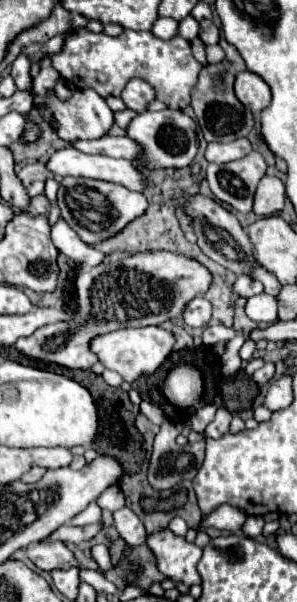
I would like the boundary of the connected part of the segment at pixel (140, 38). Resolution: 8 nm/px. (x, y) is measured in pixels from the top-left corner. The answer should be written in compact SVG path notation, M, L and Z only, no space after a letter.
M73 28L69 34L63 34L63 48L47 56L61 78L73 88L93 88L101 98L109 98L121 96L121 90L131 78L141 78L157 90L157 100L175 110L189 104L191 88L197 84L197 74L201 70L201 64L191 54L189 42L181 36L161 40L151 32L135 30L125 30L121 36L113 38L105 32L95 34L87 28Z

